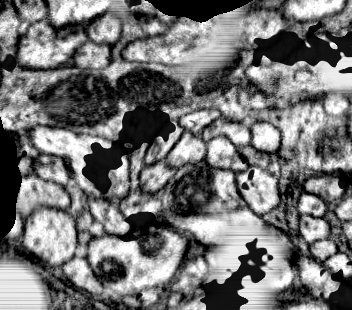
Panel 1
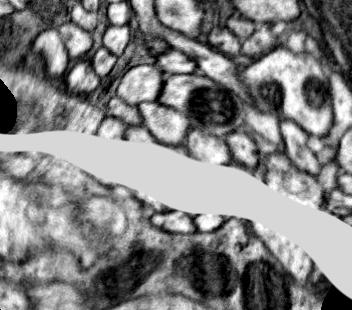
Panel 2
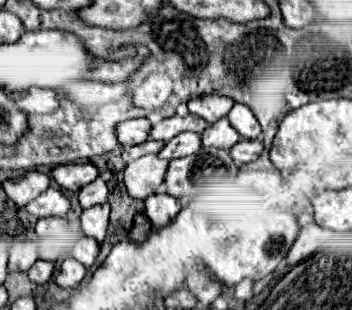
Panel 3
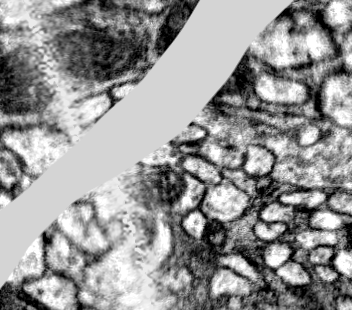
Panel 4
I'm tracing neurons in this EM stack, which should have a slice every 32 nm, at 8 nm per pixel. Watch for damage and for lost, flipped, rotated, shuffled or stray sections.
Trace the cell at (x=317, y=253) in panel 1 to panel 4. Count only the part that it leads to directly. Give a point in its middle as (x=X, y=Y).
(x=278, y=253)

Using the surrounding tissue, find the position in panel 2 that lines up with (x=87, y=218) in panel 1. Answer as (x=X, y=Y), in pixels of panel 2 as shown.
(x=322, y=157)

